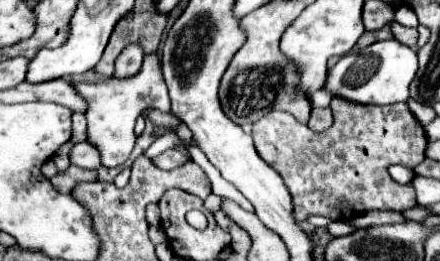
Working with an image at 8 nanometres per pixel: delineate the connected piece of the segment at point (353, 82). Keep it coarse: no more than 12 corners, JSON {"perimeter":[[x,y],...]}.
{"perimeter":[[398,39],[342,57],[326,89],[364,105],[408,101],[416,51]]}

